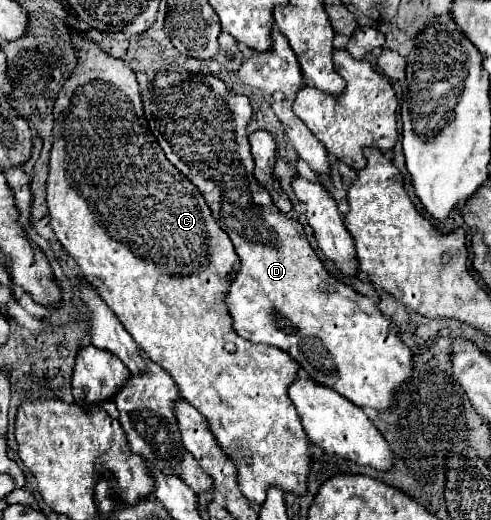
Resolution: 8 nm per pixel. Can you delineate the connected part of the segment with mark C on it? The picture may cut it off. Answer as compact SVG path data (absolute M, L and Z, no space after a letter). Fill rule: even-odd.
M75 34L73 38L78 63L75 67L75 76L71 74L69 80L63 84L55 108L53 108L53 148L51 148L51 160L49 160L49 178L47 178L47 208L51 216L51 228L67 254L79 264L83 276L89 280L89 284L101 294L101 298L107 302L107 306L115 312L115 316L121 320L125 330L137 340L139 348L157 364L161 364L175 384L179 386L179 394L183 400L187 400L191 406L195 406L209 422L209 428L217 440L217 444L223 448L223 452L231 458L231 462L237 468L237 486L243 492L247 500L255 500L255 504L263 504L267 486L279 486L283 490L305 494L307 492L307 474L309 474L309 438L301 426L301 420L295 412L295 406L291 404L287 396L287 384L297 376L299 364L287 354L287 352L271 345L253 344L249 340L243 340L237 336L237 332L231 326L231 316L227 314L227 308L223 304L223 294L227 294L227 288L239 270L239 258L235 254L235 248L231 240L225 236L225 232L217 226L213 214L209 212L207 202L203 200L201 192L165 158L161 146L157 144L155 136L151 134L147 126L147 118L143 112L143 100L139 94L139 84L135 78L135 72L117 58L111 58L105 54L97 44L91 40ZM175 276L181 278L181 282L175 282Z

